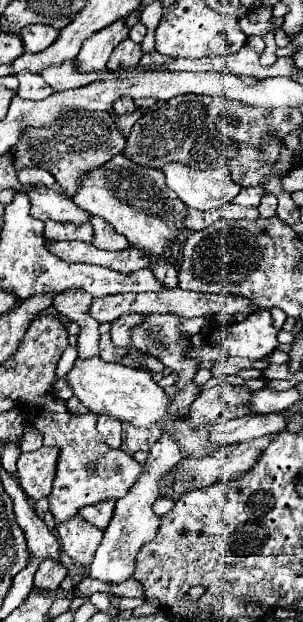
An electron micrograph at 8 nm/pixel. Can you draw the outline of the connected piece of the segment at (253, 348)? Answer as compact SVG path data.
M261 309L257 315L249 315L243 321L227 323L225 327L213 325L207 333L207 341L213 345L221 345L229 355L241 355L251 361L259 361L269 357L277 343L277 329L273 327L271 313Z

